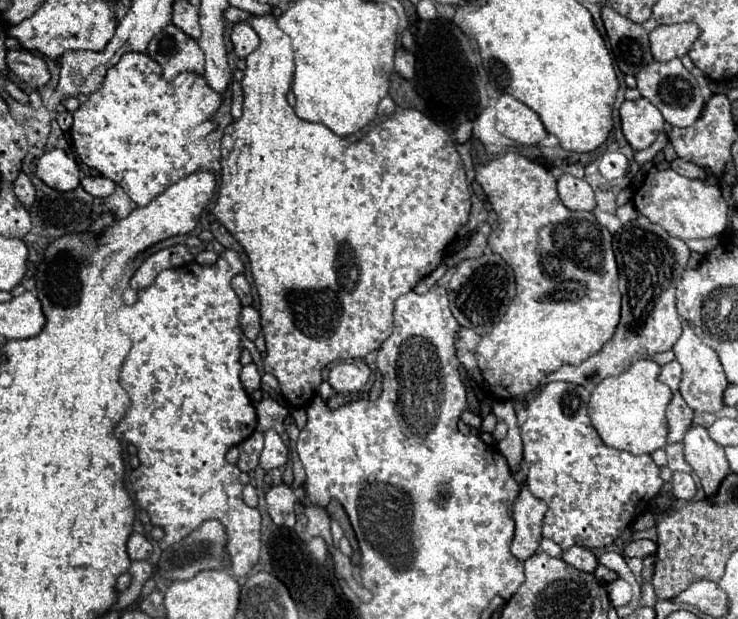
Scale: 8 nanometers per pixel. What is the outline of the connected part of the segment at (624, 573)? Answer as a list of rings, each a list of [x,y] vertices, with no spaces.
[[[606,551],[606,553],[602,553],[600,563],[602,563],[604,567],[608,567],[608,569],[616,571],[622,579],[626,579],[626,581],[630,581],[630,583],[634,581],[634,577],[632,577],[632,573],[630,573],[630,569],[628,569],[628,565],[626,565],[626,561],[624,561],[624,557],[622,557],[620,553]]]

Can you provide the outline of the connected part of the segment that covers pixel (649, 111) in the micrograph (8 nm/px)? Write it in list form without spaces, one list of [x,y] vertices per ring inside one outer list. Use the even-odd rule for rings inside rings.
[[[644,97],[624,101],[620,107],[622,133],[634,151],[650,147],[664,131],[662,113]]]

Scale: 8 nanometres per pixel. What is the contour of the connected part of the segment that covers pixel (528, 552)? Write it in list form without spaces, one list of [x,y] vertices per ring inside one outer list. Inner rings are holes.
[[[524,485],[516,503],[514,503],[514,521],[516,521],[516,535],[512,541],[512,555],[518,561],[530,559],[542,541],[542,521],[544,521],[544,501],[536,499],[528,487]]]

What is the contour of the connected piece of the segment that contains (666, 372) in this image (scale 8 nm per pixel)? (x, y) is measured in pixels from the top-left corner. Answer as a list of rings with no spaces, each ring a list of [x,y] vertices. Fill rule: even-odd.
[[[672,361],[672,363],[668,363],[668,365],[662,367],[662,371],[658,375],[658,381],[666,383],[672,389],[672,393],[676,393],[678,391],[678,385],[680,385],[680,377],[682,377],[680,363],[678,361]]]

